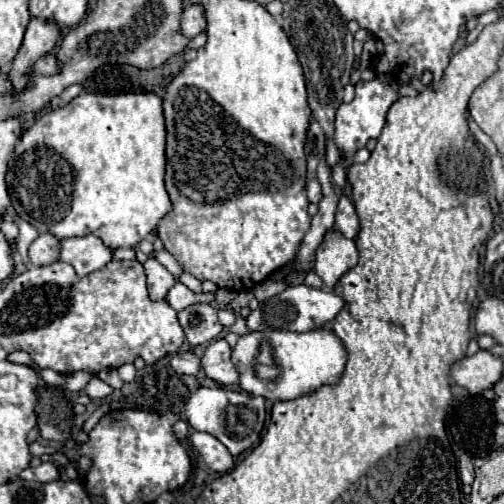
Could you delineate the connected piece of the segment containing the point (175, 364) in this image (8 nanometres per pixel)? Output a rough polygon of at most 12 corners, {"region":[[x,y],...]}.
{"region":[[178,352],[168,366],[176,374],[196,374],[200,358]]}

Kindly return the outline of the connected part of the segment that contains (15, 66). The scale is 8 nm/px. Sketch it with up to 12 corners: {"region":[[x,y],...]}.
{"region":[[30,20],[22,48],[12,62],[12,84],[26,86],[32,62],[60,38],[54,20]]}

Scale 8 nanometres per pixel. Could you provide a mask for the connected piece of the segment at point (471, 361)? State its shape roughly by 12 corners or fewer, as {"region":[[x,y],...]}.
{"region":[[488,350],[458,360],[450,374],[476,396],[502,378]]}

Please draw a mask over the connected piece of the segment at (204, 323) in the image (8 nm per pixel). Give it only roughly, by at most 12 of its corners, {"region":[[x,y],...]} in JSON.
{"region":[[210,304],[190,306],[178,320],[192,346],[218,338],[224,326]]}

